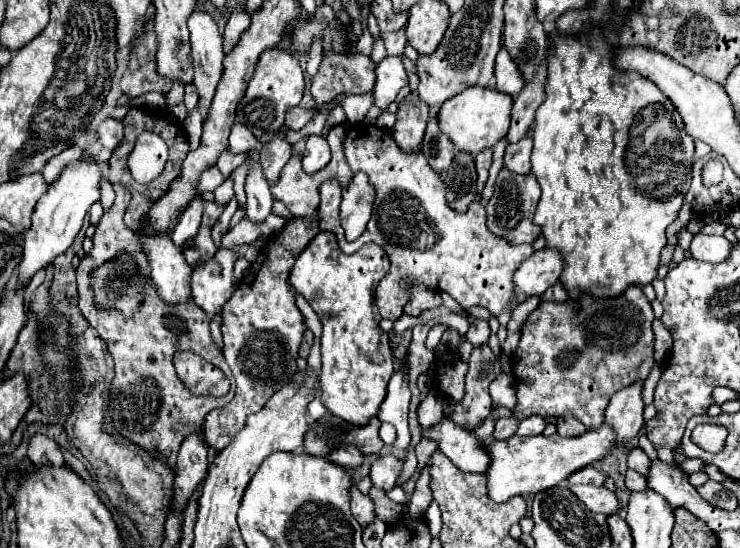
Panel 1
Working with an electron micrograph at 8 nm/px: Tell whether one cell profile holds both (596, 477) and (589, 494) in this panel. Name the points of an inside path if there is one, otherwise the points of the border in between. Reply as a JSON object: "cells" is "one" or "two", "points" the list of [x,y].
{"cells":"two","points":[[569,487],[580,484],[591,484],[596,486],[604,485]]}

